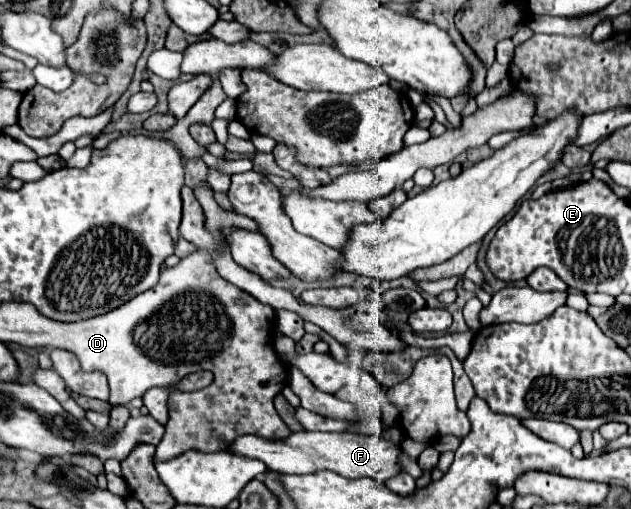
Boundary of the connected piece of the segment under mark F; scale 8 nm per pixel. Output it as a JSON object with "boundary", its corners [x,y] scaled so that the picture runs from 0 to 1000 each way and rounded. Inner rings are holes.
{"boundary":[[[469,847],[460,851],[453,862],[415,862],[412,855],[380,855],[365,870],[361,886],[409,902],[422,910],[428,925],[441,929],[501,929],[510,921],[529,925],[542,937],[567,941],[567,937],[590,937],[599,949],[609,949],[612,941],[624,937],[634,925],[631,914],[631,890],[634,878],[593,855],[567,855],[567,851],[507,851],[507,847]]]}

